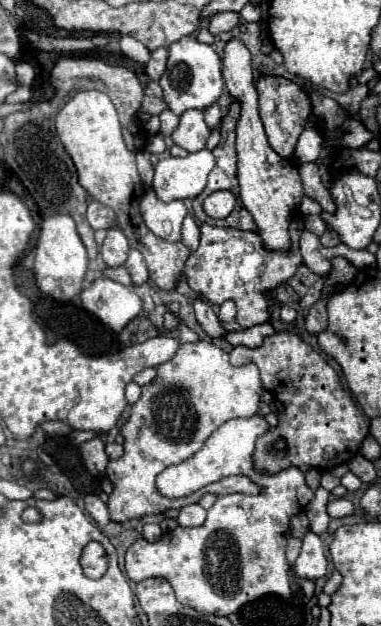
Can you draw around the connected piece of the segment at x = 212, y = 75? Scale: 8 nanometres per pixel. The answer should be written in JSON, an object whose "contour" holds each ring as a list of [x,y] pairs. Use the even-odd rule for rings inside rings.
{"contour":[[[193,35],[175,41],[169,47],[169,61],[161,77],[161,87],[163,87],[163,99],[167,101],[167,107],[175,115],[181,115],[183,111],[189,111],[189,109],[205,109],[213,105],[223,95],[219,55],[211,49],[211,45],[199,43]]]}

